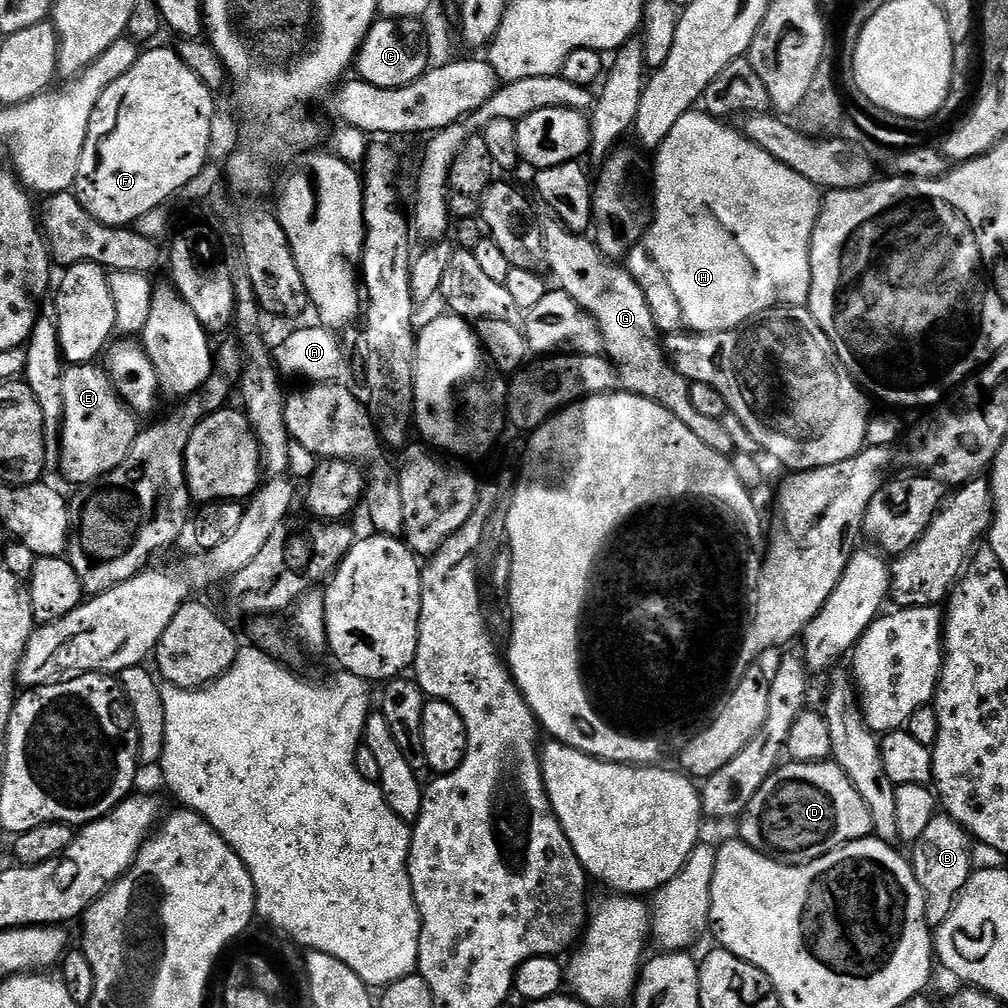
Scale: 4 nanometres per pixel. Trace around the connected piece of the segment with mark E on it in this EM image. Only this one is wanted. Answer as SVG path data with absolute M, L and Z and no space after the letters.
M99 363L68 364L62 384L64 424L60 428L60 466L64 476L75 486L100 480L130 454L138 431L137 413L120 398L116 385Z

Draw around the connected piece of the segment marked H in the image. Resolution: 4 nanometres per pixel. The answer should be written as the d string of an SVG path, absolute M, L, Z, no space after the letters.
M693 110L682 114L674 125L674 130L666 134L660 148L655 149L656 156L656 196L654 195L654 211L648 232L637 245L633 246L626 257L628 273L642 286L646 294L646 302L650 302L650 310L656 319L656 326L664 334L675 334L681 330L689 332L725 332L731 328L739 328L748 320L770 308L777 306L807 305L810 286L812 285L812 267L810 266L810 250L814 226L820 217L822 203L821 189L812 184L802 174L790 170L782 162L770 158L766 150L762 150L754 142L750 142L739 131L727 128L727 123L717 117L708 115L703 110Z

